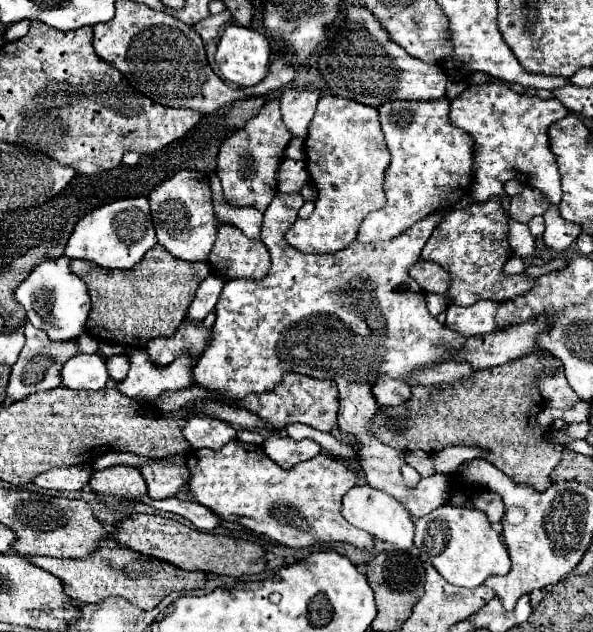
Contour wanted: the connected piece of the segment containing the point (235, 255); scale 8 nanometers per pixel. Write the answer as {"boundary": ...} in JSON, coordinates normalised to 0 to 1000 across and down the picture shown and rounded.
{"boundary":[[[374,354],[351,418],[374,440],[445,440],[455,402],[442,383],[418,380],[401,361]]]}

